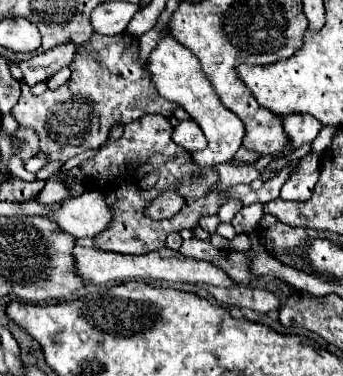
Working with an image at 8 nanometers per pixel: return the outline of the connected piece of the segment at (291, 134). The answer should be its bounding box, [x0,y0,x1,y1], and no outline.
[257,115,323,169]

